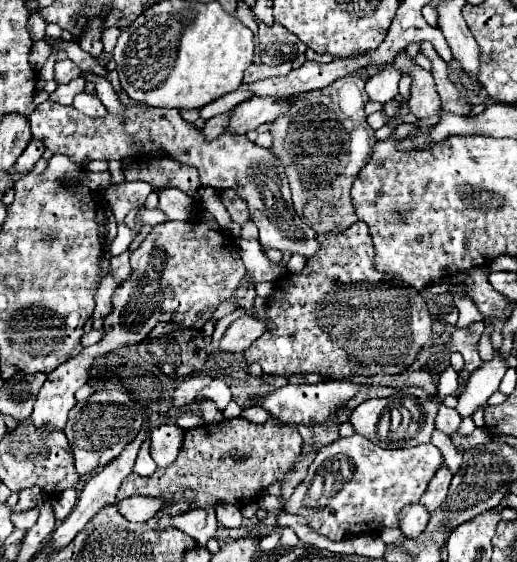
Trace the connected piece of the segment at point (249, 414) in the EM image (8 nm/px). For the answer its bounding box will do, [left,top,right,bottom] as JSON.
[241,406,269,423]

